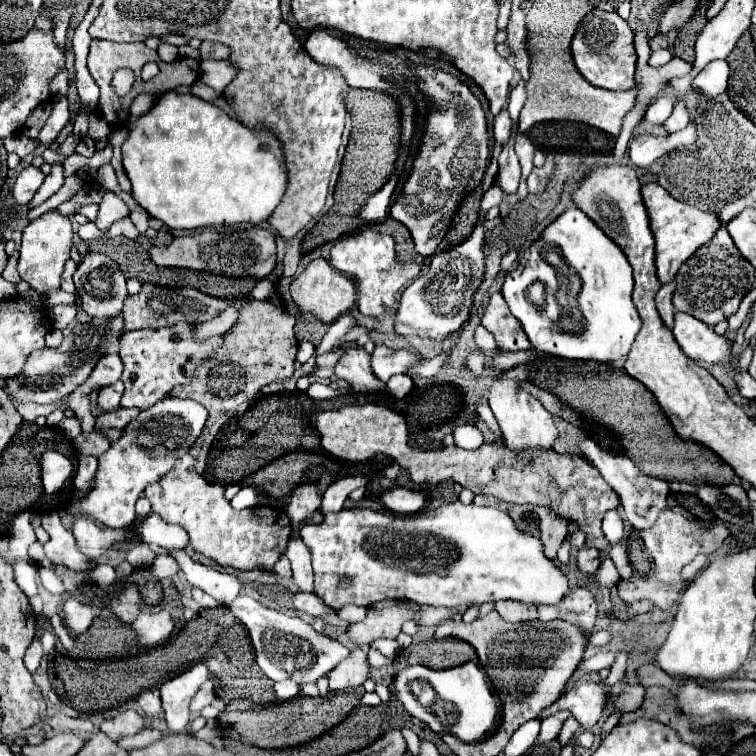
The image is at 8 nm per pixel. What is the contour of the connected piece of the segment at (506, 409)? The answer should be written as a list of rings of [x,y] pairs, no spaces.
[[[516,365],[508,371],[502,371],[494,379],[494,383],[490,387],[490,395],[488,395],[490,409],[500,425],[506,445],[516,453],[522,451],[524,447],[532,447],[532,445],[542,445],[546,449],[552,449],[552,443],[558,439],[558,431],[556,431],[552,415],[544,409],[544,405],[532,393],[528,393],[522,387],[524,383],[532,383],[532,379],[530,379],[532,369],[534,369],[532,365]]]

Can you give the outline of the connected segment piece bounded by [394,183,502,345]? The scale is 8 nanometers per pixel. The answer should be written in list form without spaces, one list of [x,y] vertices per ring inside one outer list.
[[[494,183],[482,197],[480,201],[480,211],[478,211],[478,221],[460,245],[454,245],[452,249],[440,251],[432,255],[432,261],[426,269],[426,273],[420,273],[420,277],[402,293],[400,305],[396,311],[394,319],[394,329],[398,335],[408,337],[416,335],[422,339],[430,339],[432,343],[440,345],[444,343],[452,333],[460,331],[460,327],[468,321],[470,311],[474,307],[474,293],[482,283],[484,277],[484,217],[490,207],[500,205],[502,201],[502,189]]]

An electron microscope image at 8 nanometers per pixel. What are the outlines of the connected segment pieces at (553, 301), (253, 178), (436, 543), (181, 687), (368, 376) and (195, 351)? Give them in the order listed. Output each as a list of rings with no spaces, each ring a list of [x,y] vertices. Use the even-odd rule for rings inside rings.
[[[570,207],[526,249],[518,267],[506,275],[502,295],[536,351],[610,363],[628,355],[642,325],[632,303],[632,285],[632,267],[620,247],[600,233],[578,207]],[[536,281],[546,285],[546,297],[538,305],[528,299],[528,287]],[[578,321],[582,329],[572,331],[570,325]]]
[[[176,91],[162,93],[148,113],[128,123],[128,137],[122,143],[122,165],[132,183],[134,201],[170,229],[196,229],[220,223],[260,225],[270,217],[286,191],[284,157],[280,141],[272,133],[248,129],[214,103]]]
[[[300,483],[290,493],[286,515],[290,519],[290,529],[298,531],[302,541],[312,551],[314,593],[336,611],[340,611],[344,605],[370,607],[382,599],[408,599],[412,603],[432,607],[482,605],[496,603],[500,599],[552,605],[558,603],[570,589],[564,573],[544,557],[540,539],[518,531],[508,513],[502,513],[500,509],[454,501],[430,511],[420,511],[412,517],[394,517],[354,507],[342,509],[340,513],[326,513],[322,525],[312,525],[308,519],[320,511],[320,505],[322,495],[318,491],[318,483]],[[344,577],[352,579],[350,585],[340,583]]]
[[[196,663],[186,673],[176,675],[174,679],[166,681],[160,687],[160,699],[162,699],[162,711],[168,723],[168,729],[172,733],[184,733],[184,729],[190,723],[190,701],[202,687],[202,683],[208,679],[210,671],[206,665]]]
[[[342,347],[344,355],[336,363],[336,377],[346,379],[350,387],[358,393],[382,391],[386,385],[372,375],[370,353],[362,347]]]
[[[180,321],[172,327],[162,327],[162,329],[140,329],[132,333],[124,333],[120,337],[120,359],[124,363],[122,371],[122,381],[126,385],[124,395],[120,399],[120,407],[136,407],[140,411],[152,407],[160,399],[164,399],[170,389],[184,385],[194,377],[196,367],[216,355],[216,351],[222,347],[224,337],[214,335],[208,339],[196,339],[194,337],[194,323]]]

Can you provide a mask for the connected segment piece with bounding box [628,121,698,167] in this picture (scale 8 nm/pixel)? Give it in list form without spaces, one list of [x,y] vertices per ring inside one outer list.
[[[690,121],[682,131],[676,131],[664,137],[654,137],[654,135],[634,137],[628,149],[630,161],[636,167],[650,167],[658,157],[676,149],[684,149],[684,139],[698,139],[696,121]]]

